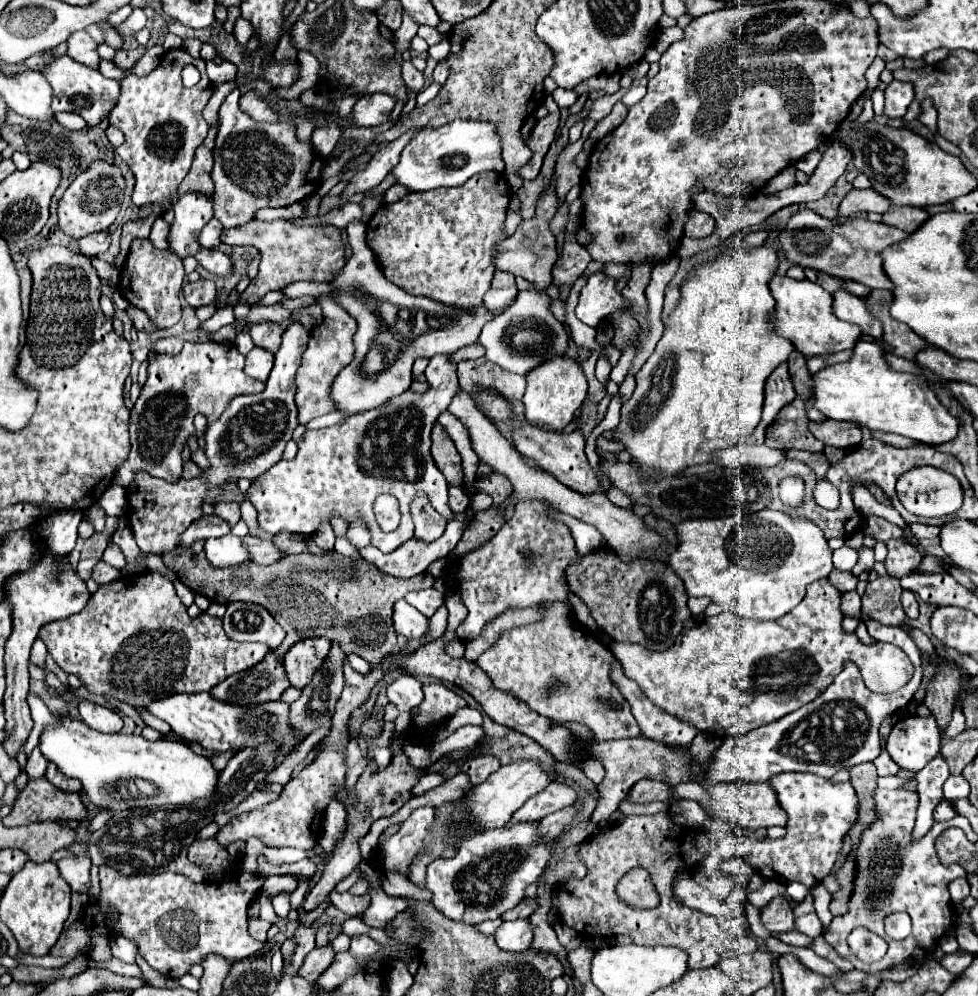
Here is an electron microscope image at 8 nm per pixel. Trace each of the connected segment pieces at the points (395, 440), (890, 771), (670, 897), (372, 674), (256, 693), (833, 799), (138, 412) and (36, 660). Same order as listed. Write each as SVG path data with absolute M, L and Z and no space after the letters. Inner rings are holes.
M439 354L429 360L433 370L441 368L441 380L429 380L431 388L425 394L407 390L383 406L345 418L341 424L305 432L297 456L271 466L263 476L251 482L251 488L245 494L245 500L259 512L259 526L271 534L291 532L313 536L319 526L329 522L333 512L337 512L347 526L351 526L355 518L363 518L371 532L371 544L389 554L413 538L409 504L421 490L429 494L433 508L451 522L453 512L447 506L445 476L431 456L433 424L439 414L447 410L447 404L451 404L455 388L459 388L457 364L449 358L451 354ZM383 492L393 494L401 506L401 524L389 534L375 524L373 516L373 502Z
M883 750L881 754L879 754L879 758L875 760L875 766L877 766L877 774L879 776L895 776L901 768L891 760L891 756Z
M659 812L653 816L627 816L623 822L619 824L609 824L609 828L603 834L595 834L587 840L583 840L579 844L579 858L587 868L585 878L577 880L577 878L567 878L559 888L555 888L553 892L553 904L557 906L561 920L565 926L573 928L581 938L609 938L609 936L617 936L617 934L625 934L629 936L635 944L641 946L677 946L683 948L689 954L689 968L697 970L697 968L711 968L719 962L719 956L723 954L723 950L729 950L729 942L735 938L727 932L723 932L717 924L715 916L703 914L699 910L681 906L681 902L675 898L673 894L673 884L677 874L685 872L687 868L679 868L679 864L683 864L681 852L679 852L679 836L681 836L681 828L671 820L671 816L667 812ZM631 868L645 868L651 874L651 880L659 892L661 904L657 908L635 908L625 904L623 900L619 900L619 896L615 896L615 886L617 882L631 870Z
M345 660L345 688L343 694L337 702L335 714L333 714L333 726L329 736L319 744L319 752L317 758L305 766L295 778L291 778L285 788L283 794L267 804L261 810L253 810L253 812L245 812L243 816L235 816L235 820L229 820L219 832L217 832L217 842L225 848L227 844L231 844L231 840L247 840L247 838L259 838L263 844L273 846L273 848L281 848L281 846L291 846L291 848L303 848L309 850L317 844L317 836L319 836L319 828L321 828L321 816L325 812L325 808L329 806L331 800L337 798L337 794L343 790L345 784L345 764L343 764L343 754L349 742L349 734L347 734L347 720L351 716L351 712L355 708L361 708L367 700L369 694L373 690L373 686L385 678L385 674L393 672L395 666L375 666L369 670L367 676L357 674L349 662Z
M269 652L265 660L257 666L233 674L221 684L217 684L211 694L223 702L233 704L261 704L269 700L279 700L281 694L289 688L289 680L281 660L275 660L275 654Z
M803 772L779 774L773 776L769 782L775 788L779 802L789 816L787 836L783 840L767 838L765 842L755 842L751 838L719 832L713 834L715 848L723 858L743 856L765 880L781 884L803 882L805 886L813 888L831 874L843 848L843 840L857 820L859 800L855 796L855 790L849 782L833 784L831 780Z
M185 342L185 348L177 356L167 354L151 354L149 356L149 368L147 368L147 382L141 388L141 394L135 402L135 412L131 410L131 452L129 458L121 464L121 468L115 470L115 484L129 486L133 480L135 470L147 470L155 478L163 478L167 482L175 482L181 478L181 450L191 434L195 434L193 418L195 414L207 416L209 422L213 422L229 404L229 400L237 394L257 394L263 392L265 384L249 378L243 372L245 356L239 354L239 350L233 344L215 344L215 342L203 342L193 344Z
M37 638L37 640L35 640L35 644L33 644L33 650L31 650L31 662L33 662L35 666L43 668L46 656L47 648L45 648L45 644L43 644L43 642Z

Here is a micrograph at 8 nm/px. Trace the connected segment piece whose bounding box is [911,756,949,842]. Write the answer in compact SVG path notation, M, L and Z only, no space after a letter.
M937 756L933 760L933 766L925 766L921 772L915 774L919 810L917 810L915 828L911 832L911 842L921 840L933 826L933 810L943 800L943 784L949 778L949 768L943 764L945 764L945 760L941 756Z

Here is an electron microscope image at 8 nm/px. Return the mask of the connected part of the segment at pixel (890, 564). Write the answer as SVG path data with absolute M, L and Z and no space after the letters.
M891 540L887 544L887 548L889 548L889 554L887 554L885 566L887 566L889 576L901 578L905 574L915 572L915 568L921 562L921 554L911 544L907 544L903 540Z

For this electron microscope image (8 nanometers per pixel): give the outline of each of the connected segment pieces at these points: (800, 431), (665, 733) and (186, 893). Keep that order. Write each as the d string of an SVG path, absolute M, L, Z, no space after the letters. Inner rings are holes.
M795 398L775 420L769 424L765 432L765 444L771 448L797 448L807 452L823 452L823 442L819 442L809 432L809 420L805 414L805 402Z
M617 660L611 664L611 680L627 698L627 702L633 708L633 716L641 728L641 734L645 738L669 744L669 746L689 746L691 740L697 734L697 728L693 724L687 724L687 720L679 720L677 716L671 716L663 712L659 706L655 706L635 684L635 680L627 678L623 674L623 668Z
M265 856L257 858L255 872L227 872L221 882L191 882L187 876L163 872L155 876L123 876L109 866L99 868L101 896L85 910L85 924L89 934L121 934L133 940L141 956L151 968L165 974L167 978L179 978L187 974L191 964L201 964L201 960L217 952L231 962L243 960L255 954L261 944L255 942L245 926L247 906L255 900L267 876L281 874L301 874L313 876L317 864L313 860L301 860L295 864L269 866ZM109 910L119 910L119 922L109 924Z

